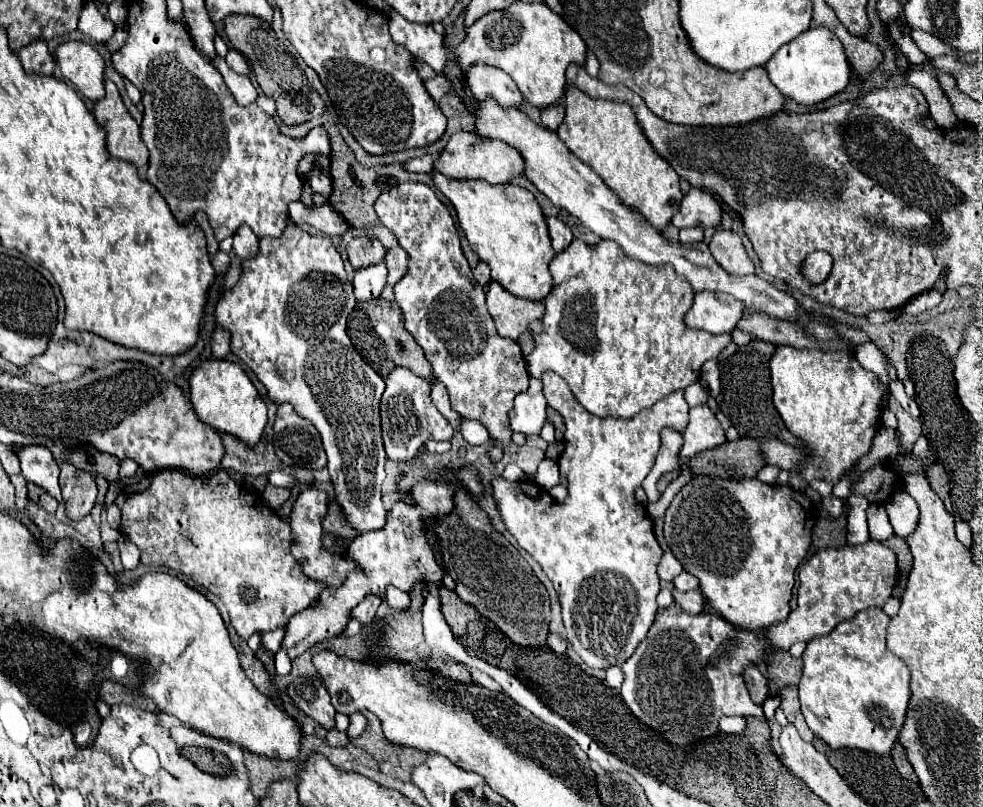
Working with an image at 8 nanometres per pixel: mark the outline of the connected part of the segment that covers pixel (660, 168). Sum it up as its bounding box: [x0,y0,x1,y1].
[557,88,683,232]

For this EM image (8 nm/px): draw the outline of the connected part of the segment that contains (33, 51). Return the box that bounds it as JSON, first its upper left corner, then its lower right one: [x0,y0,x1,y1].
[19,40,55,76]

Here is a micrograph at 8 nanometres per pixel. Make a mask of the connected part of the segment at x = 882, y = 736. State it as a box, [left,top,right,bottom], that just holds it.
[799,608,911,754]

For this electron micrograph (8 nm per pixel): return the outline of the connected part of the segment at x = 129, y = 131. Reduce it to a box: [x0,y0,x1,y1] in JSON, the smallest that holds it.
[93,78,147,168]

